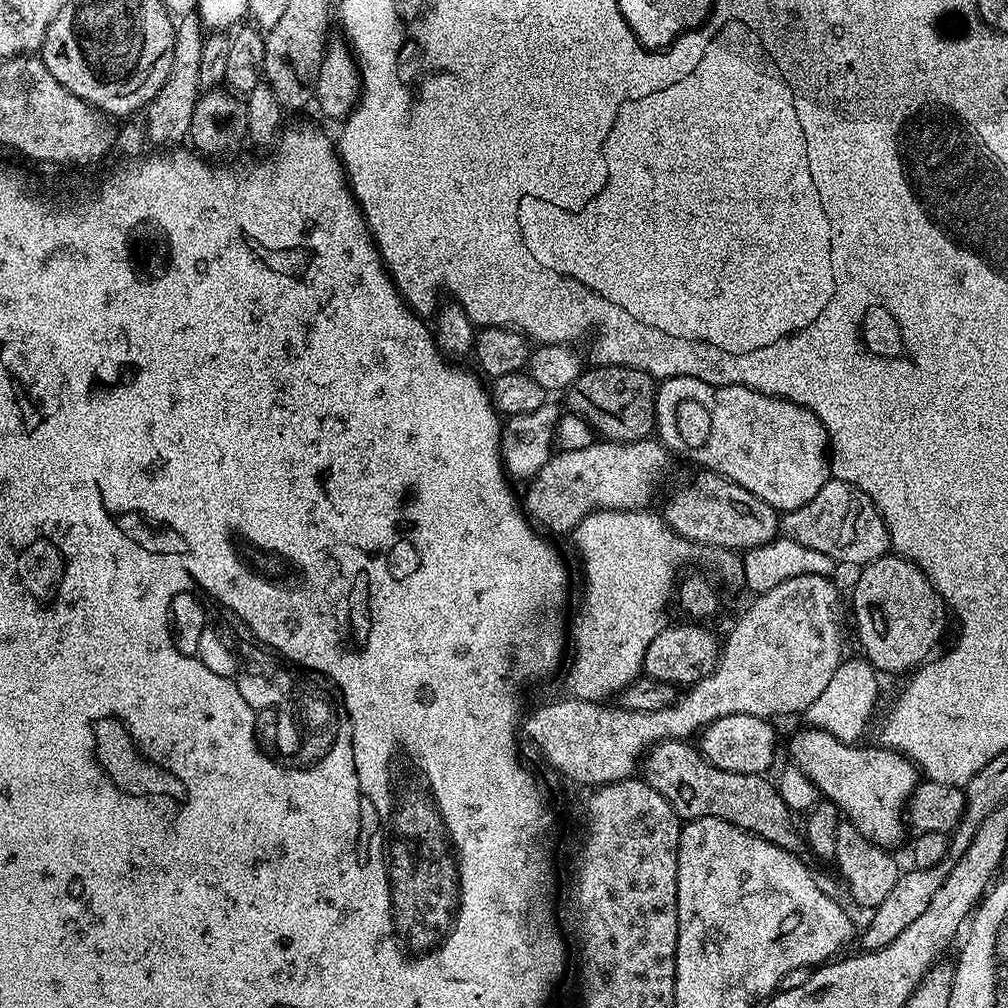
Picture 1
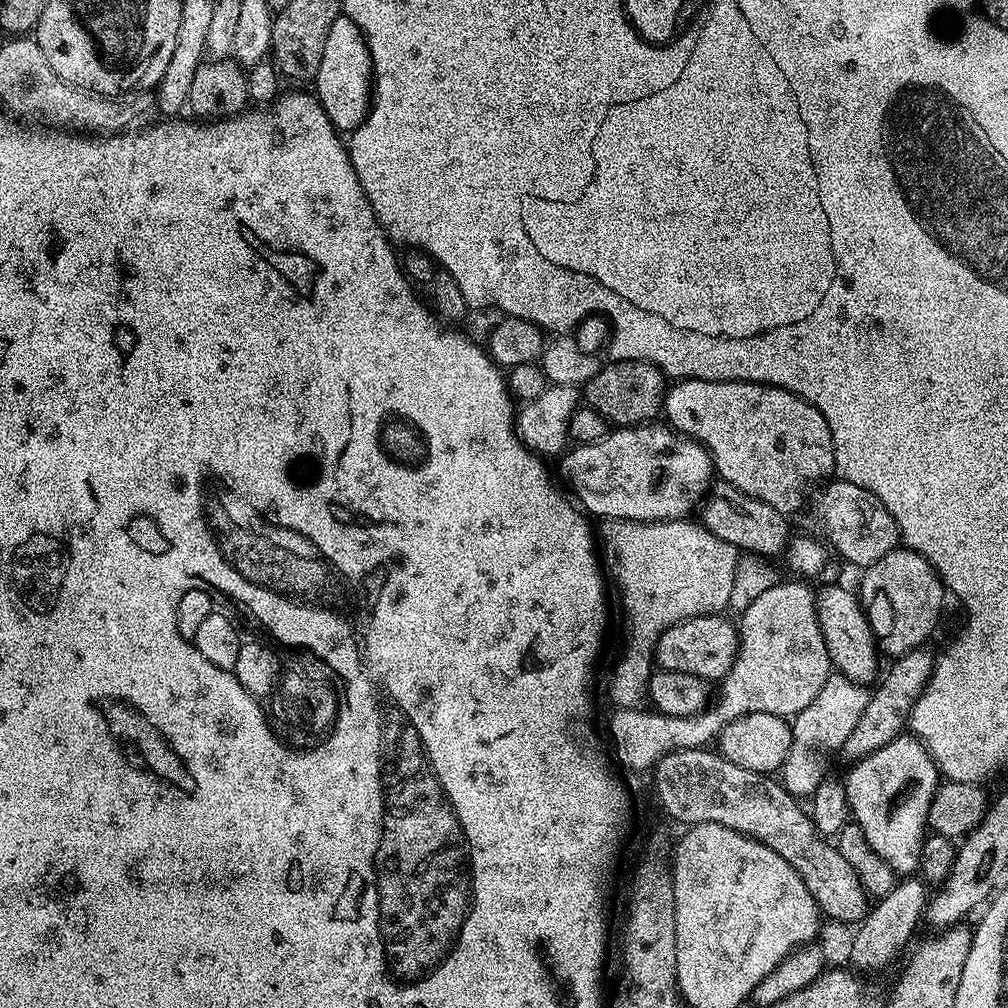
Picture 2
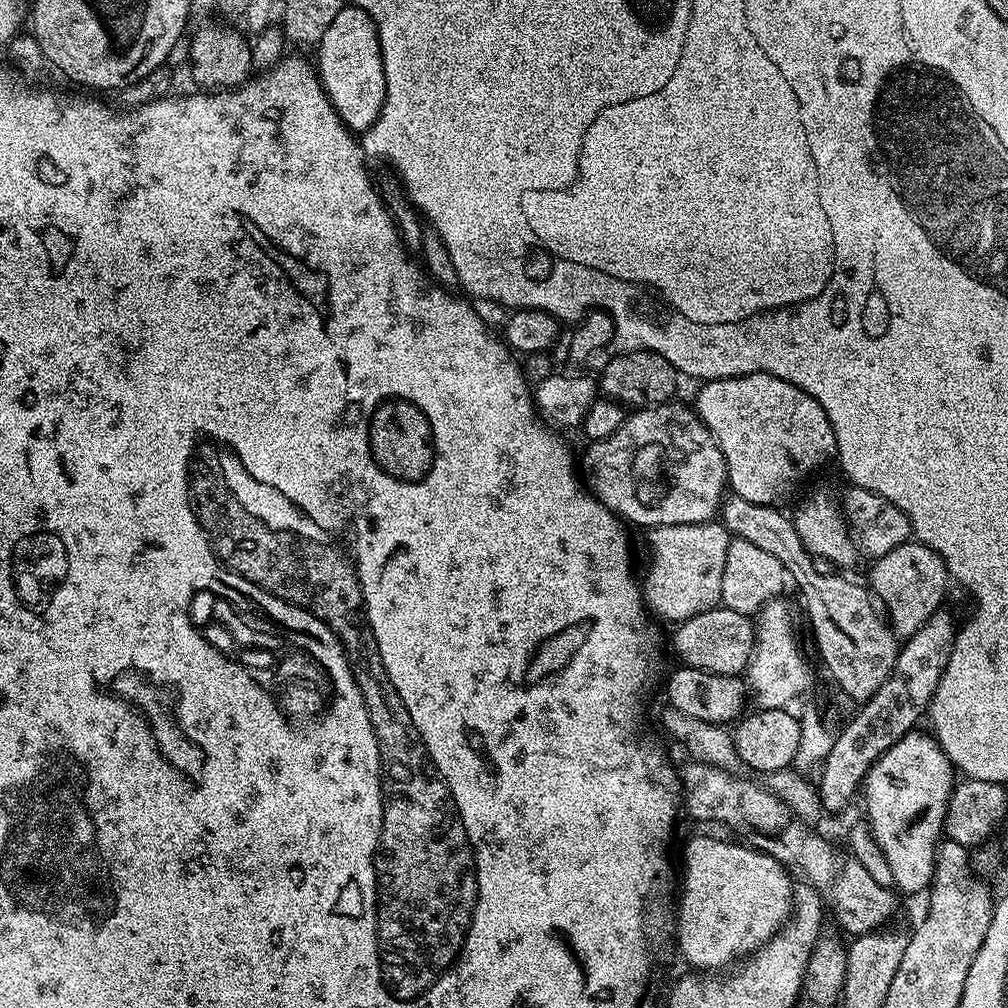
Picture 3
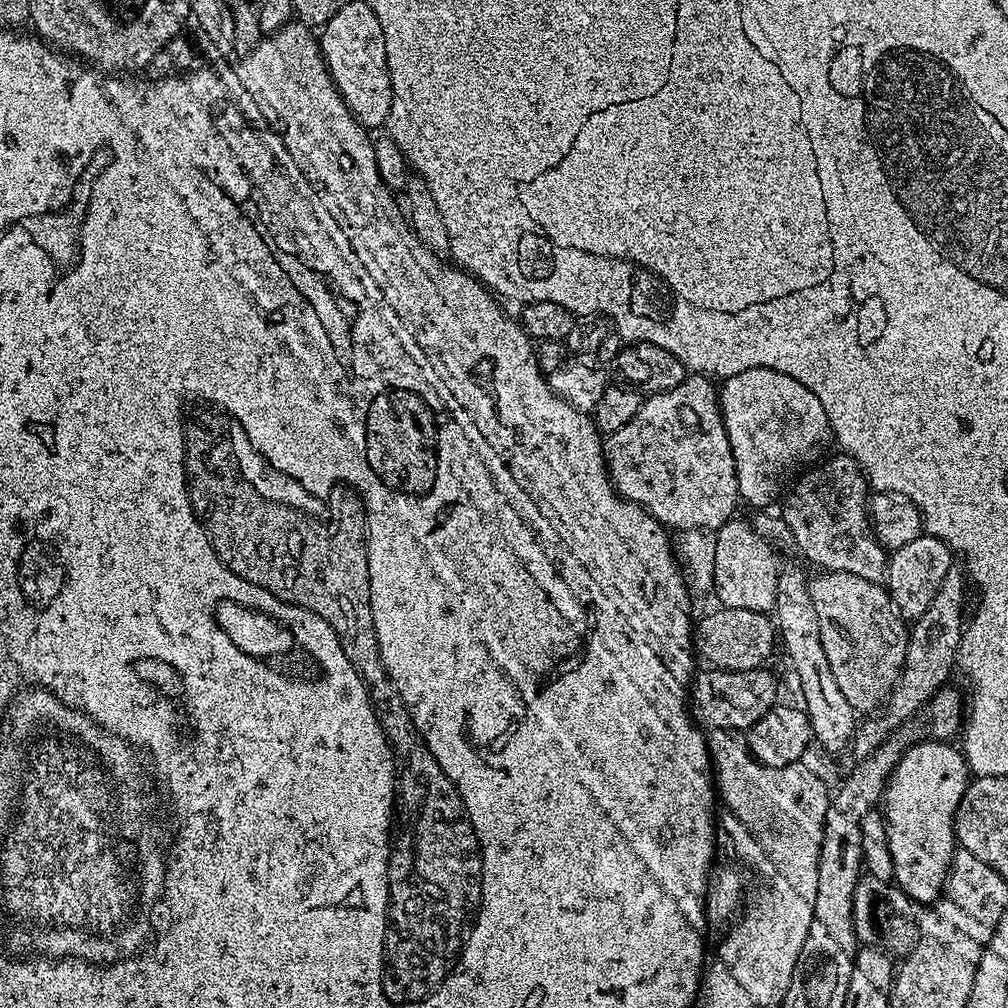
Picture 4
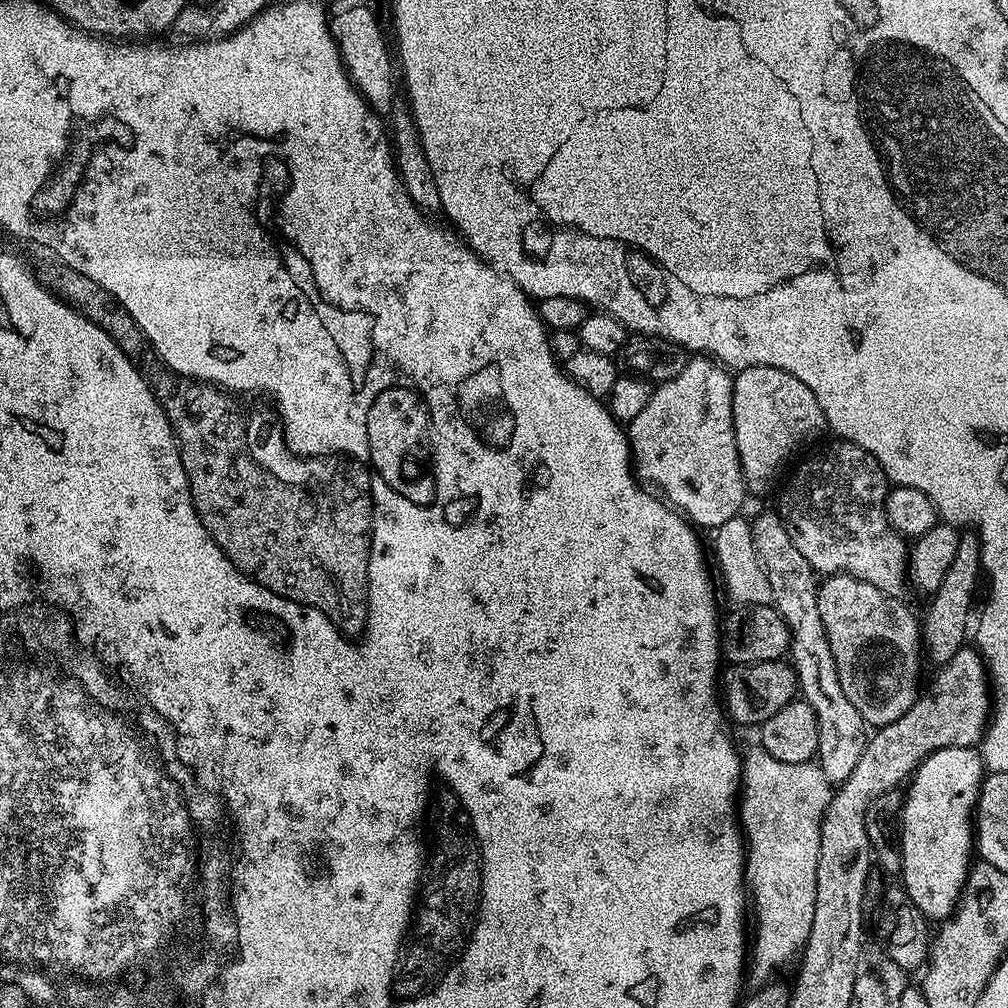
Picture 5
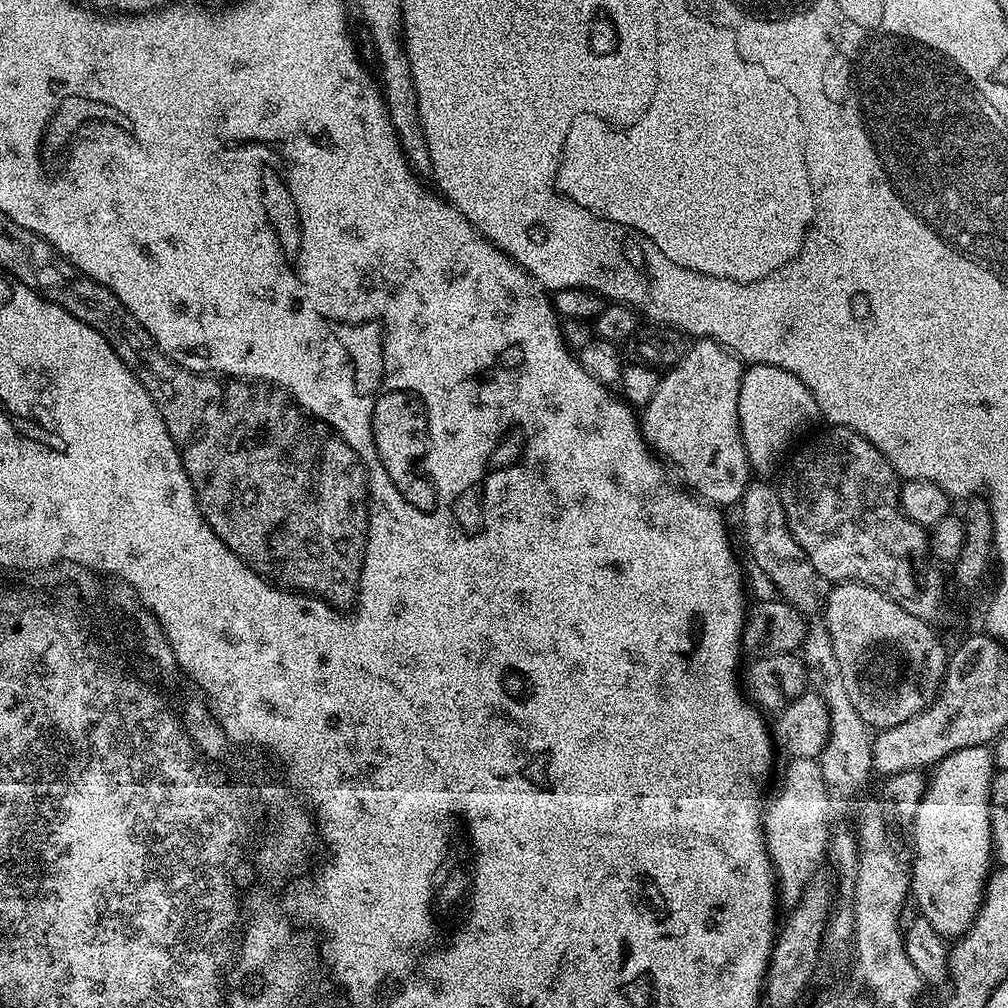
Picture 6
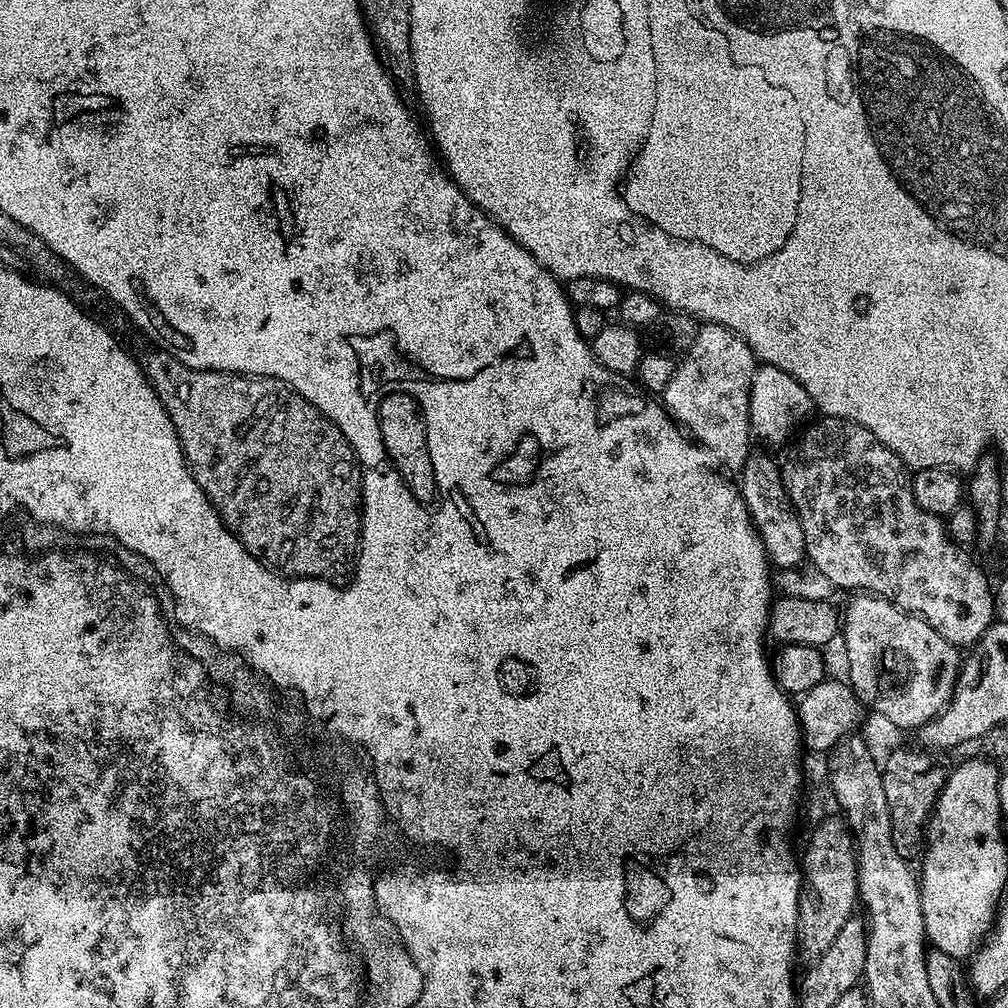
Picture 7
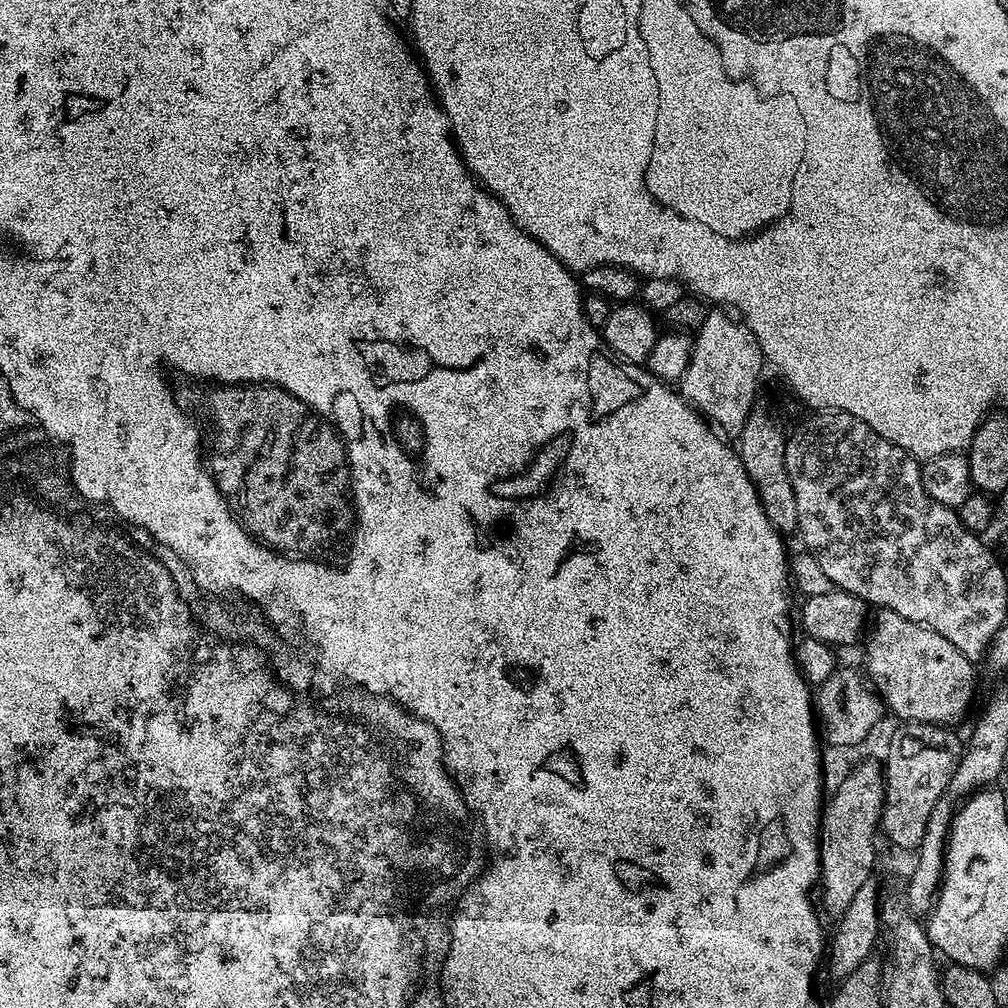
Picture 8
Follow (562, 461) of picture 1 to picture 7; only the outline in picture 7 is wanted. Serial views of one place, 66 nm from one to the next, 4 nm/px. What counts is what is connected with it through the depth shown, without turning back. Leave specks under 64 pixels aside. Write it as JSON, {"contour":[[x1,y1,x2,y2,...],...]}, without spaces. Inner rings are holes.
{"contour":[[705,323,694,344,679,357,673,377,662,391,662,403,668,415,701,449,712,451,733,470,743,468,754,444,750,386,757,367,757,358,743,337,721,324]]}

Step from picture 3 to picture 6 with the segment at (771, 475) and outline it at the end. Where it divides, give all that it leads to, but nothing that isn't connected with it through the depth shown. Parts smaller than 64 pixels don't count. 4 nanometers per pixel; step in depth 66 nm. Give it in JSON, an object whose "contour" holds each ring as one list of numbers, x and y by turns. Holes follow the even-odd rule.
{"contour":[[769,364,745,367,738,410,742,442,746,446,748,462,753,473,774,471,779,466,780,459,784,455,785,459,793,451,794,445,801,439,799,436,815,420,821,419,818,402,814,402,814,394,806,390,804,383,794,378,794,374]]}

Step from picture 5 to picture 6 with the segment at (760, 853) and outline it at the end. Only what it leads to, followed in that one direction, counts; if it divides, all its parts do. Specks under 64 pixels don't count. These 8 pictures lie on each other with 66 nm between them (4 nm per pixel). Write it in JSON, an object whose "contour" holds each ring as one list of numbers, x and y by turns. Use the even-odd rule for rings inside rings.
{"contour":[[795,758,789,759,787,761,789,764,784,768,784,777,780,780,780,785,776,788,776,793,769,795,766,800,766,807,762,813,762,823,764,826,764,841,768,847,768,857,772,860,772,870,776,874,776,879,778,881,778,896,781,901,784,900,788,903,788,906,795,906,798,901,800,901,800,895,806,890,806,886,812,879,817,875,816,872,820,868,820,863,825,863,826,853,828,850,828,845,830,843,830,827,828,828,828,823,832,820,832,804,834,808,833,797,828,795,826,790,826,781,822,779,822,770,820,769,819,759,815,760,797,760]]}

